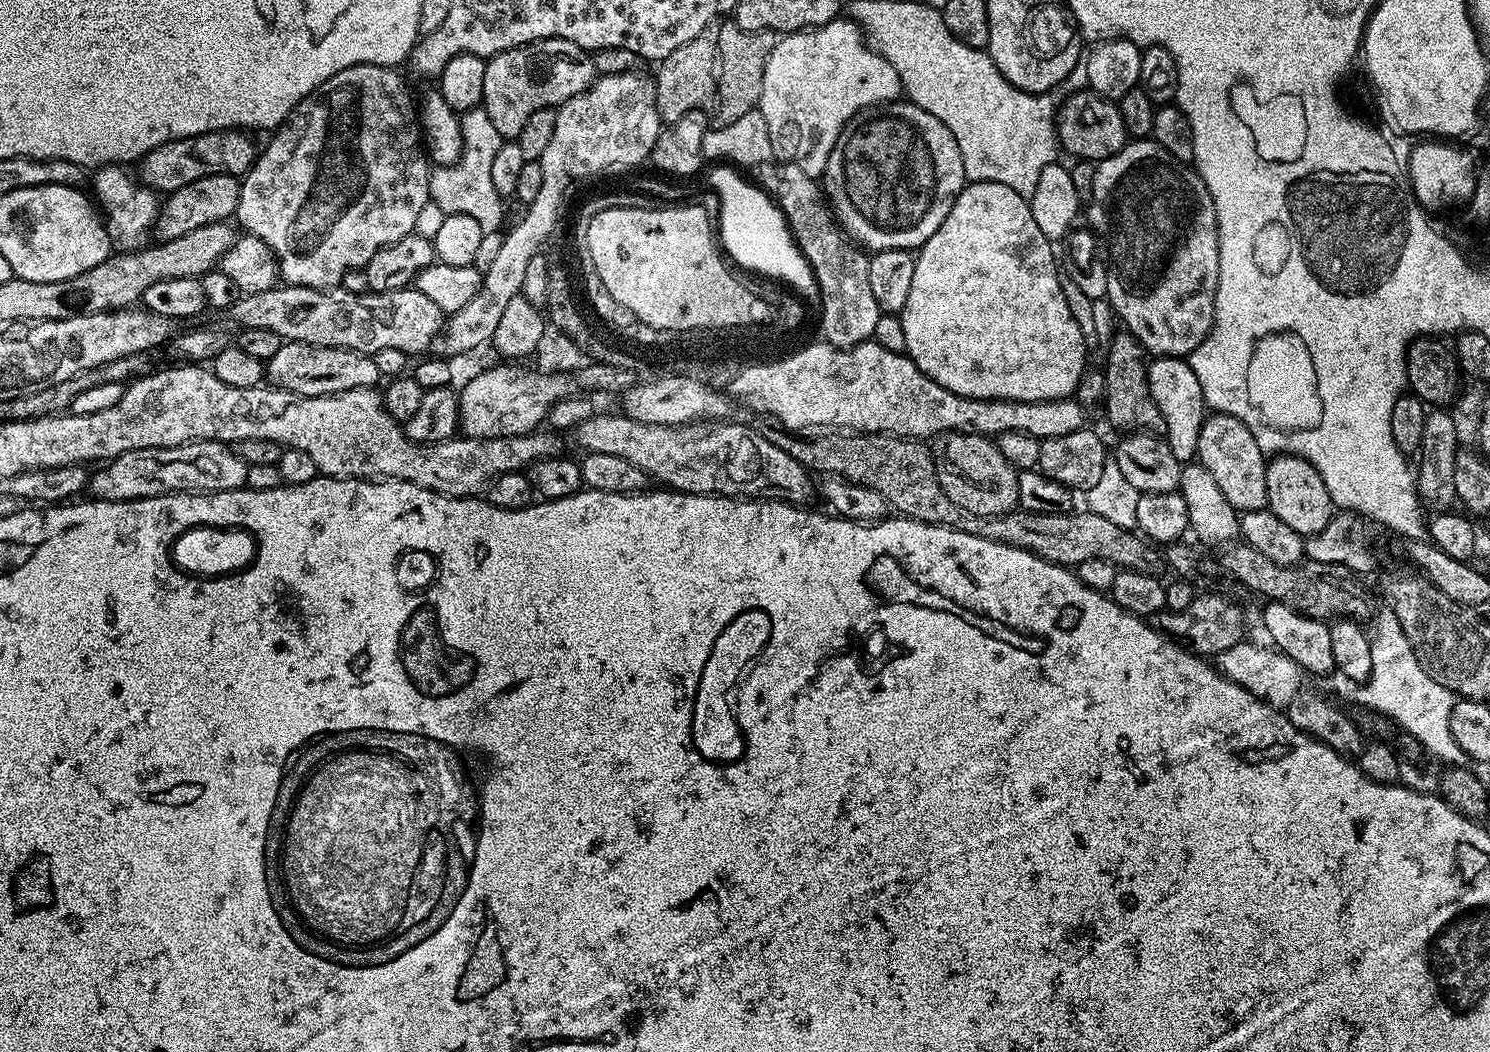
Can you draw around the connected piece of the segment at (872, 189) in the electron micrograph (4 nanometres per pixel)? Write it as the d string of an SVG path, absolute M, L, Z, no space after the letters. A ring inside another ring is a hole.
M904 98L881 104L863 118L849 123L836 139L834 150L830 150L822 177L824 195L841 229L861 249L872 252L920 249L934 230L946 222L946 214L950 214L950 206L954 206L965 183L962 154L954 134L934 114Z

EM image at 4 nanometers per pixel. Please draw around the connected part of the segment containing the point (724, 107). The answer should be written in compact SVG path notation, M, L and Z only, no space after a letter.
M717 18L712 24L698 34L698 38L690 38L686 46L678 46L674 54L670 54L665 60L659 61L657 72L654 72L656 82L656 109L661 121L670 125L675 120L680 120L687 112L702 112L715 127L721 128L742 114L753 111L759 105L762 94L762 78L766 70L768 55L772 52L778 39L774 32L747 32L737 26L735 19Z

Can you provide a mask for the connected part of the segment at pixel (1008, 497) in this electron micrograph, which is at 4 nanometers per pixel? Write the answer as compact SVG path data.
M941 432L930 444L932 461L938 474L938 482L942 490L946 490L946 498L954 502L954 506L962 506L962 510L970 510L970 514L979 516L1005 516L1008 512L1017 511L1018 498L1018 469L1002 454L999 443L995 439L978 434L965 432Z

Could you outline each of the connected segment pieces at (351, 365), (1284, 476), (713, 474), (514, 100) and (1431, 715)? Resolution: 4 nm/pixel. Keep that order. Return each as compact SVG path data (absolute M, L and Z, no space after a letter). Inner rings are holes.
M284 342L278 354L266 361L266 380L269 385L283 388L293 396L325 396L355 388L371 388L379 385L382 377L369 353Z
M1276 454L1267 461L1266 494L1267 509L1303 538L1318 534L1332 521L1334 505L1330 498L1330 490L1326 490L1326 482L1322 482L1322 474L1297 456Z
M594 414L590 418L586 418L586 422L582 422L574 429L576 436L576 444L580 448L584 448L585 453L597 452L598 454L618 454L618 458L626 458L626 462L634 462L634 466L638 466L643 472L648 473L653 481L661 480L661 485L667 486L669 489L677 492L693 492L696 496L730 496L733 498L759 498L762 500L782 500L785 502L793 502L796 504L805 503L811 492L814 492L814 480L807 468L802 467L794 458L790 458L790 454L786 454L786 450L778 450L778 446L774 446L774 442L766 442L766 438L760 436L759 431L752 430L748 432L748 428L744 424L728 424L732 422L720 422L715 426L708 426L705 432L695 432L692 426L673 426L670 424L643 424L637 420L631 420L630 417L617 414L617 416L600 416Z
M555 36L545 40L535 40L517 48L511 48L491 57L486 63L486 74L482 78L483 110L489 115L490 121L504 138L519 137L522 126L526 126L526 118L534 114L534 110L556 108L565 104L570 98L582 94L591 88L598 73L591 55L584 49L574 46L574 42Z
M1390 608L1375 613L1372 622L1373 628L1370 628L1371 642L1371 676L1363 684L1358 692L1359 702L1394 720L1404 731L1408 732L1417 742L1432 756L1448 764L1446 766L1463 767L1467 763L1467 756L1461 747L1454 742L1453 734L1450 731L1450 712L1456 701L1455 693L1435 682L1424 670L1421 663L1417 660L1417 655L1410 646L1409 639L1406 638L1402 630L1401 623Z

